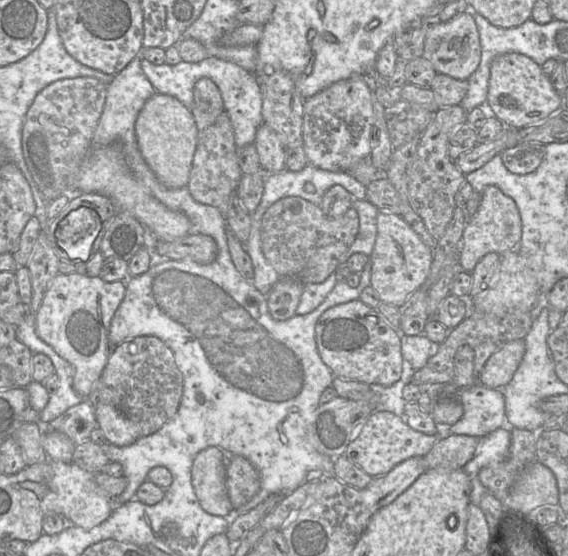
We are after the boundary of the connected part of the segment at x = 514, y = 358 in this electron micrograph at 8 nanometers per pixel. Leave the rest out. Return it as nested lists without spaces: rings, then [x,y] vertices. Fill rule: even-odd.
[[[524,339],[507,342],[489,357],[478,376],[478,382],[490,389],[503,389],[511,381],[524,354]]]

